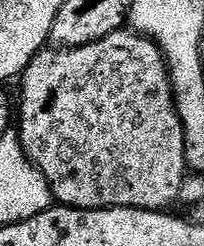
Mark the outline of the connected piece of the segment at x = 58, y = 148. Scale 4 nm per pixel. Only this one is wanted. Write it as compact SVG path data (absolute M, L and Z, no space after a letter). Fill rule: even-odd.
M123 28L80 48L64 50L61 48L43 48L34 57L20 75L22 82L22 99L16 102L16 133L24 148L27 158L34 167L45 176L50 191L61 205L70 206L73 210L109 210L123 206L126 210L157 210L159 212L175 205L180 196L180 184L186 178L186 137L182 131L182 121L174 109L174 98L170 84L170 73L166 69L166 57L162 50L150 38L134 33L133 29Z

